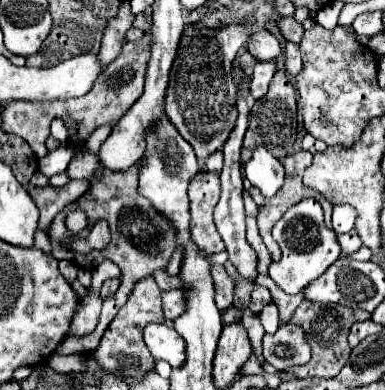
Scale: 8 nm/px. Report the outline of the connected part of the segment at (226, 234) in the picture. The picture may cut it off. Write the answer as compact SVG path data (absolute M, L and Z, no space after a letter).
M239 87L239 99L237 99L237 109L239 109L239 119L235 129L231 131L231 137L227 139L227 143L223 145L223 153L225 153L225 165L221 171L221 199L215 207L215 225L217 231L225 243L225 251L229 253L229 261L235 265L235 269L249 281L255 283L257 277L257 253L255 249L247 243L245 239L245 209L243 209L243 177L241 177L241 143L243 143L243 135L247 131L247 89Z

